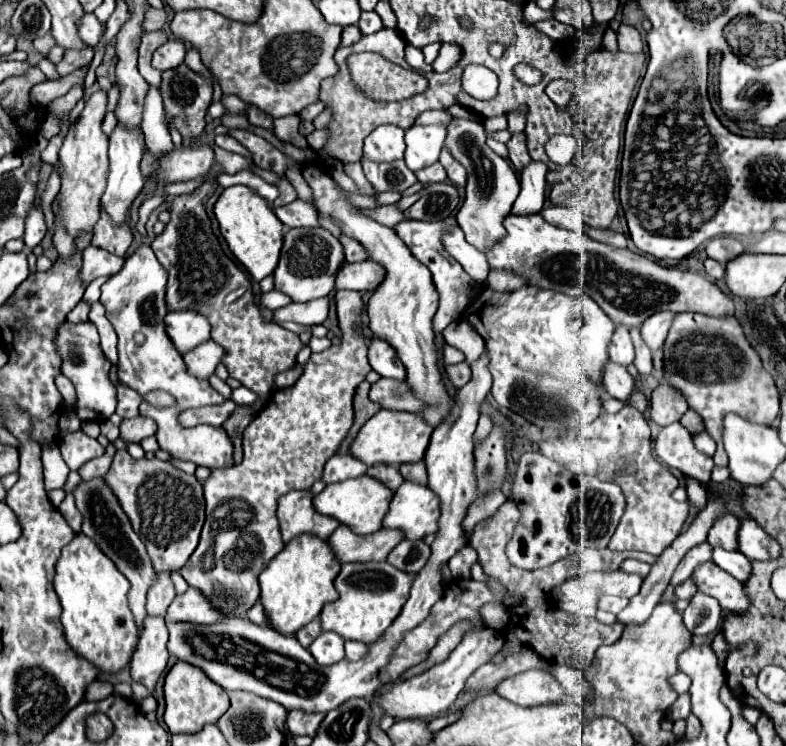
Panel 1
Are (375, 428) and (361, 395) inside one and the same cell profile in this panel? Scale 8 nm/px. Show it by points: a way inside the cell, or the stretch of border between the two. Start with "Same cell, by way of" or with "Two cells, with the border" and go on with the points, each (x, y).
Two cells, with the border (348, 451), (349, 448), (352, 446), (354, 439), (358, 436), (359, 430), (381, 408)

